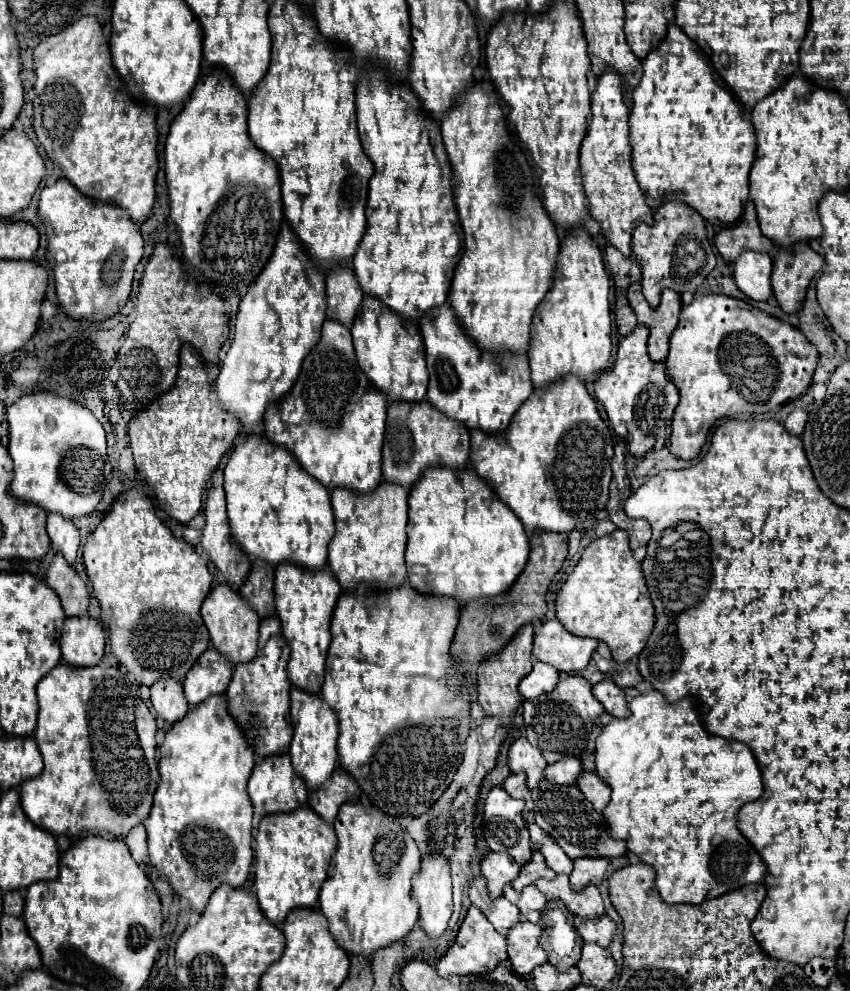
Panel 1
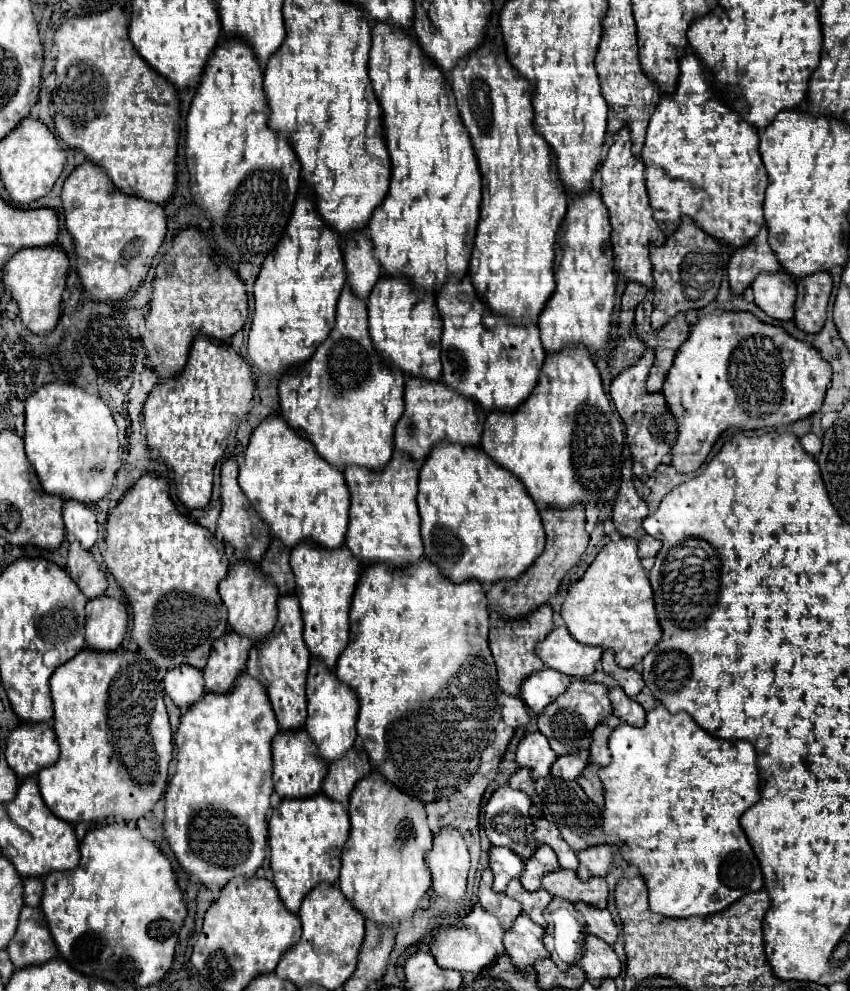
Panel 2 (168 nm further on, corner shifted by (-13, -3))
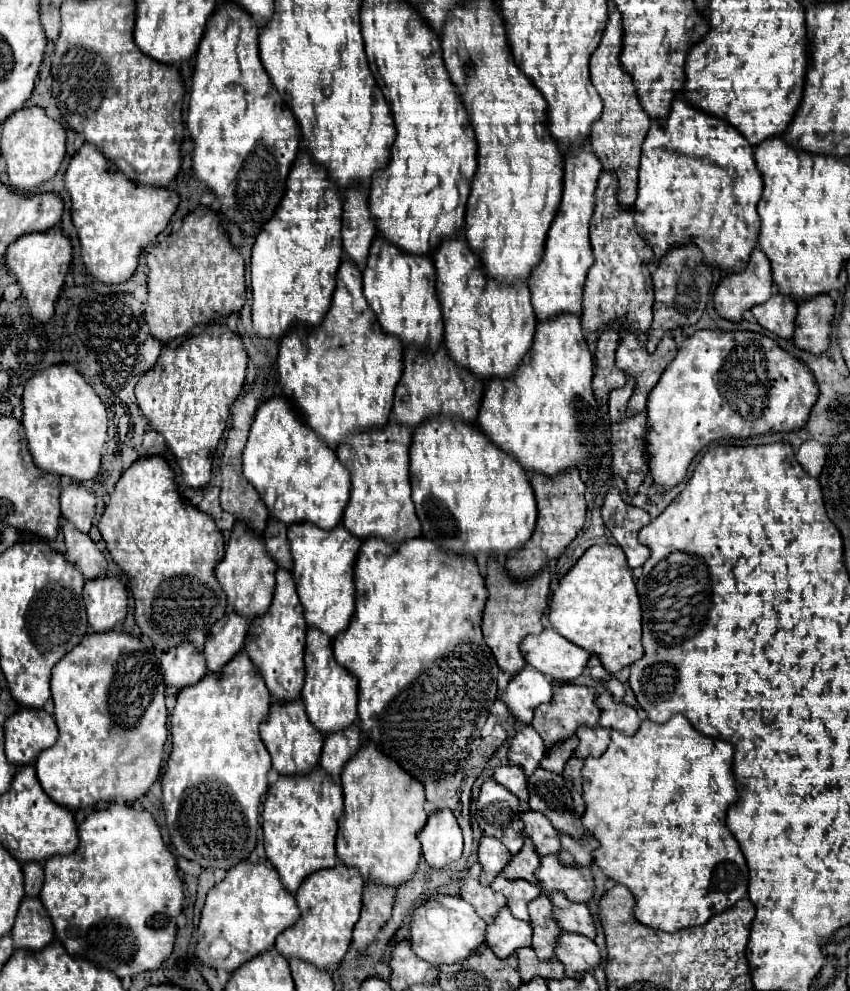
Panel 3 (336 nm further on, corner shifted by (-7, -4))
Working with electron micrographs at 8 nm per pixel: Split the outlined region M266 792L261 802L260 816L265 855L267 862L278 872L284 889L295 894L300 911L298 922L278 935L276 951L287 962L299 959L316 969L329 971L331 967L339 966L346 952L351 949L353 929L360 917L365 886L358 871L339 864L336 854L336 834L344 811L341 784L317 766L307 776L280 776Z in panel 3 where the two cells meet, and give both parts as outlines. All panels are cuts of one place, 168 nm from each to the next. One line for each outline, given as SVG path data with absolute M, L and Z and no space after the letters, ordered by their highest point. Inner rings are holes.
M317 766L307 776L280 776L266 792L260 824L267 862L278 872L284 889L296 894L305 877L339 864L335 840L344 811L341 784Z
M338 864L327 870L311 873L295 894L300 918L292 928L278 935L276 951L286 959L299 959L321 971L339 966L351 949L353 929L360 917L365 883L354 868Z

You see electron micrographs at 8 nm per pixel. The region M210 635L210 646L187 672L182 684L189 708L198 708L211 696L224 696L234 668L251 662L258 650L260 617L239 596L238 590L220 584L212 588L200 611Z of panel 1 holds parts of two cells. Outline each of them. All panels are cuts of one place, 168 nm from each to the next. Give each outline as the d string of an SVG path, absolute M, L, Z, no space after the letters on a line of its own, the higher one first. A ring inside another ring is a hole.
M226 584L214 586L205 598L200 613L210 635L210 646L230 661L234 668L251 662L258 650L260 617L239 596L238 590L232 590Z
M209 646L187 672L182 684L189 708L198 708L211 696L224 696L233 671L230 661Z

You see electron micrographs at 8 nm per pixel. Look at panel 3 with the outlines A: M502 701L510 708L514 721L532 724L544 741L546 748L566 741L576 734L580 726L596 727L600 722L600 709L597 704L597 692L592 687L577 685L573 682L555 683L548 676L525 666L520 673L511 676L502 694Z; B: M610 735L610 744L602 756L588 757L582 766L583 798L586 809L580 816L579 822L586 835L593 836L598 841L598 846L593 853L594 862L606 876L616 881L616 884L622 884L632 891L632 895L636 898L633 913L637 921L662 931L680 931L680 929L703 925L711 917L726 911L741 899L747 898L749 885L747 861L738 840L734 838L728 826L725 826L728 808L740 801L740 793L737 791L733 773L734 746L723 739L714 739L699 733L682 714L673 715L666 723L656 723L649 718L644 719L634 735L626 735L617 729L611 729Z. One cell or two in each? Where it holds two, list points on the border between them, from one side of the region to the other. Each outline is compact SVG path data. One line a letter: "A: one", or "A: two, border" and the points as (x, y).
A: two, border (554, 686), (551, 698), (534, 710), (531, 723)
B: one

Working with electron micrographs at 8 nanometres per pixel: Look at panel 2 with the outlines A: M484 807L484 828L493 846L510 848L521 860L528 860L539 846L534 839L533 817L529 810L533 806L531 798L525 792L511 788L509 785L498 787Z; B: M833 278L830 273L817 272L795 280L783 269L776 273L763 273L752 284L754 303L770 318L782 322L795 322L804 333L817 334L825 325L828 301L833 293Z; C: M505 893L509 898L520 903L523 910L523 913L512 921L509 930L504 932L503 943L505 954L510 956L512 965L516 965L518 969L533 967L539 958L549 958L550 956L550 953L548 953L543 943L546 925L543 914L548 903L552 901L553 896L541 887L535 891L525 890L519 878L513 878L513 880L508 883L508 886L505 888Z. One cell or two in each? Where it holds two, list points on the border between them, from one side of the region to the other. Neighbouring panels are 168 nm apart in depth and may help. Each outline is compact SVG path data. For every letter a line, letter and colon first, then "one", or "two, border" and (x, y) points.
A: one
B: two, border (796, 280), (794, 300), (793, 320)
C: two, border (523, 913), (535, 923), (544, 927)

